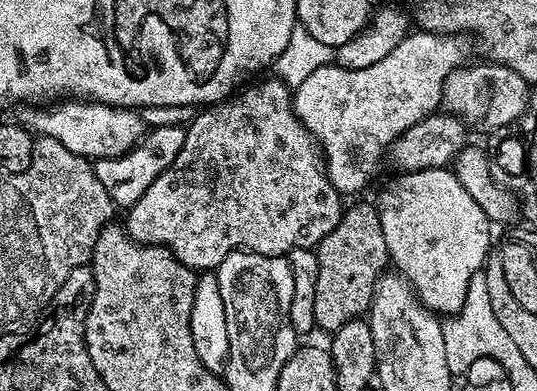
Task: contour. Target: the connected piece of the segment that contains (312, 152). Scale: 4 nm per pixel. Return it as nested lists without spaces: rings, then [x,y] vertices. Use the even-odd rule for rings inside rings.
[[[276,77],[265,79],[254,87],[249,86],[242,86],[229,98],[196,112],[193,120],[185,127],[185,140],[183,149],[179,149],[179,157],[175,157],[175,161],[171,161],[171,165],[167,165],[167,169],[163,169],[163,173],[159,173],[159,177],[151,181],[147,193],[143,193],[143,197],[139,197],[139,201],[135,201],[135,205],[127,211],[129,215],[127,230],[136,243],[166,247],[179,261],[183,261],[183,265],[187,265],[198,273],[212,272],[233,251],[254,251],[260,255],[288,256],[289,251],[296,247],[316,248],[317,244],[323,241],[323,237],[327,237],[327,233],[331,233],[331,229],[335,229],[335,225],[339,225],[341,220],[343,196],[335,189],[335,185],[331,185],[327,164],[322,156],[321,148],[317,146],[317,140],[293,111],[290,88],[286,87],[282,79]]]

